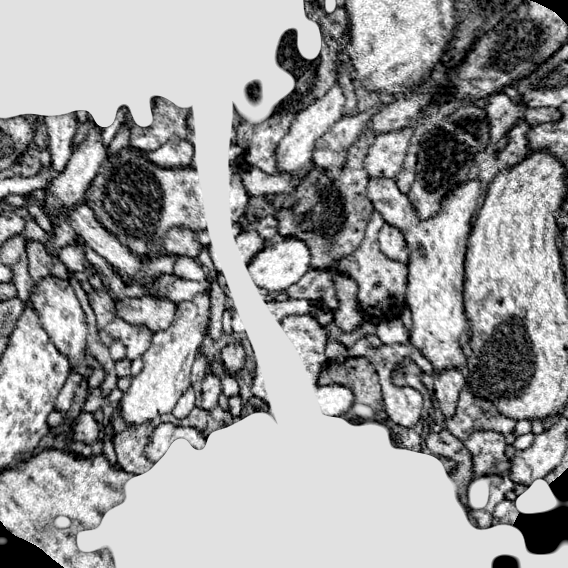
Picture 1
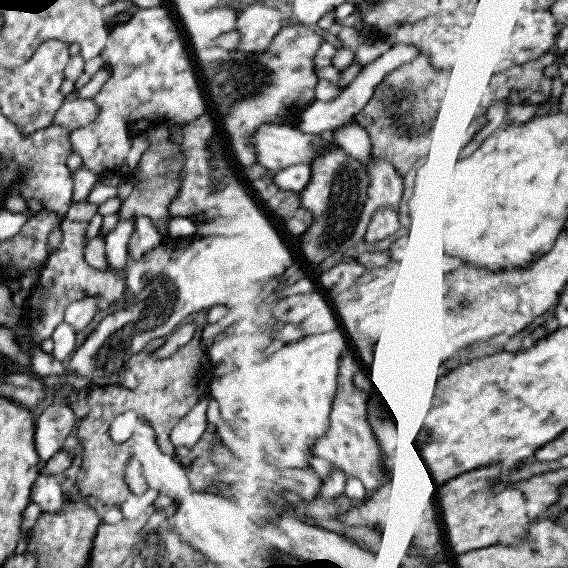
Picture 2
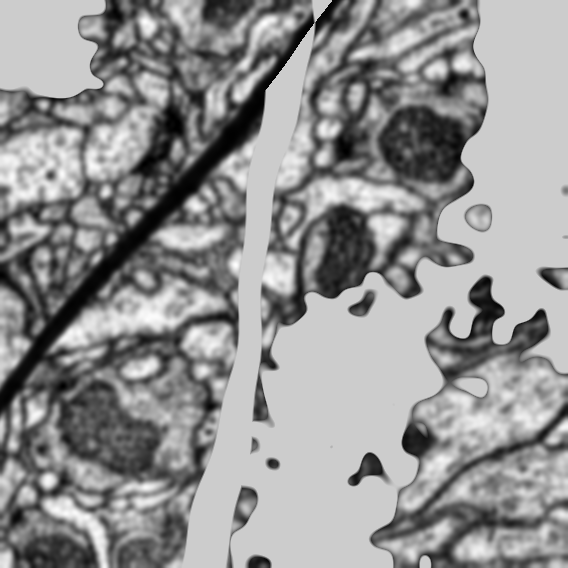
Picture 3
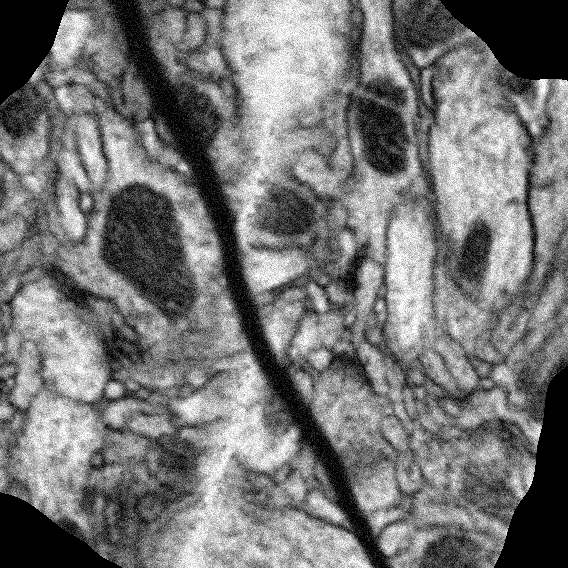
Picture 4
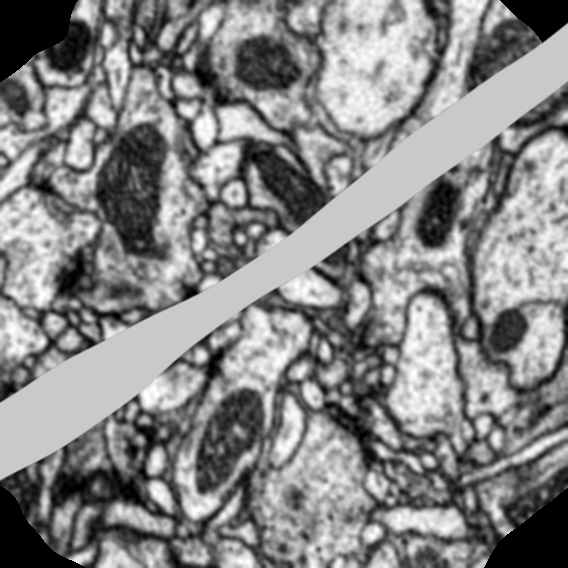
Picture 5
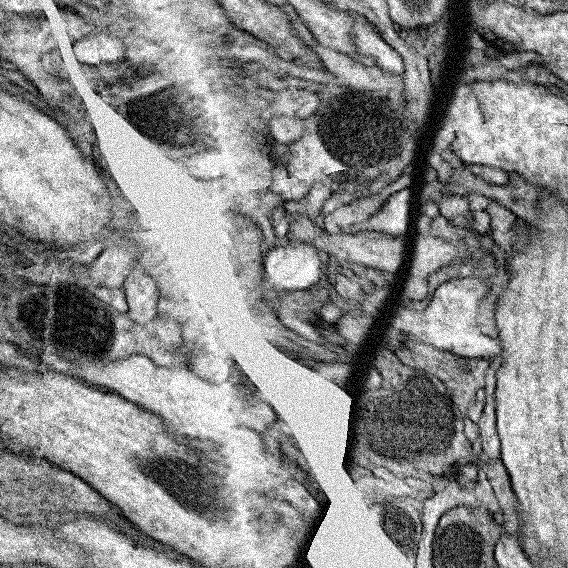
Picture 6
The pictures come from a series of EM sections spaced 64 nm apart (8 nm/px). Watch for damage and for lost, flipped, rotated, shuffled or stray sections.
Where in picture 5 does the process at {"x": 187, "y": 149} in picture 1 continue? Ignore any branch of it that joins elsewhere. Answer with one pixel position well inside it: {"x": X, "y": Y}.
{"x": 189, "y": 109}

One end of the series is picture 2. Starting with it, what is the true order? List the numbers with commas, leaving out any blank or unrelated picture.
2, 5, 4, 3, 6, 1

